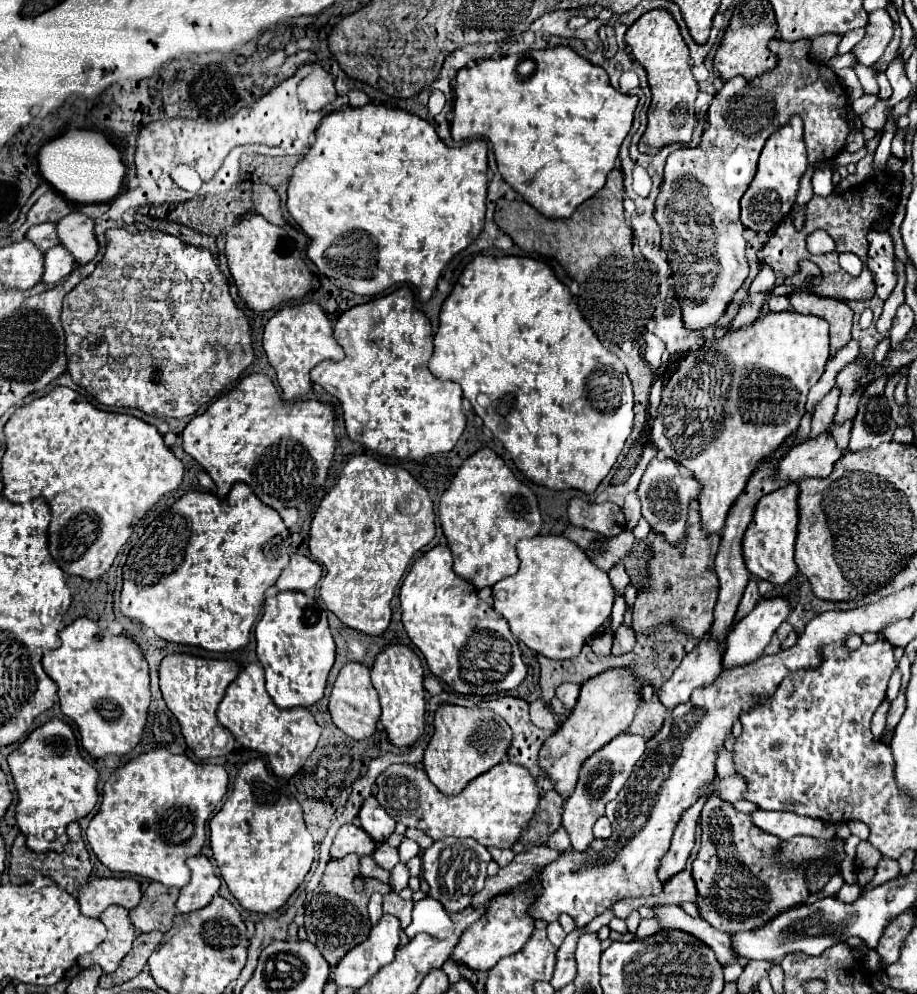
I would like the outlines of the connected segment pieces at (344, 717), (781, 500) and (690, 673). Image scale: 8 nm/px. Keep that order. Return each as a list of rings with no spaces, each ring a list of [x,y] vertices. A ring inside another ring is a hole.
[[[347,663],[341,671],[339,677],[333,685],[331,697],[329,697],[329,713],[333,723],[349,737],[353,739],[367,739],[375,733],[377,729],[377,721],[381,715],[381,707],[379,707],[379,697],[375,687],[371,685],[371,677],[369,677],[369,669],[361,663]]]
[[[789,483],[787,487],[763,495],[763,499],[757,501],[753,519],[743,535],[743,559],[747,571],[757,577],[765,579],[773,585],[785,585],[791,577],[795,577],[795,525],[797,525],[797,509],[795,509],[795,497],[797,497],[797,485]]]
[[[703,635],[691,653],[687,653],[681,665],[673,671],[671,679],[659,689],[659,699],[665,709],[675,709],[679,703],[687,703],[693,689],[711,685],[723,671],[723,643],[713,635]]]

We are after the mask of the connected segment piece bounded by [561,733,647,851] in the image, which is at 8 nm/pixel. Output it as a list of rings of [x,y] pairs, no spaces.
[[[623,733],[617,735],[615,739],[611,739],[611,743],[605,743],[599,751],[595,751],[591,757],[587,757],[581,765],[579,771],[579,779],[575,785],[575,791],[569,795],[569,799],[565,801],[563,807],[563,827],[569,833],[571,839],[571,847],[575,851],[585,851],[593,837],[593,825],[599,817],[603,817],[605,813],[605,805],[609,801],[613,801],[617,797],[617,793],[623,789],[625,781],[629,779],[637,759],[643,755],[647,739],[641,735],[631,735],[631,733]]]

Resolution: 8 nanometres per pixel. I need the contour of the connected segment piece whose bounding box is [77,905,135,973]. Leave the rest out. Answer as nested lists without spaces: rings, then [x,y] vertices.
[[[111,905],[107,907],[101,917],[99,917],[105,927],[107,927],[107,939],[91,953],[91,957],[85,954],[78,958],[78,965],[85,969],[94,964],[103,967],[105,973],[113,973],[123,957],[131,951],[131,943],[135,939],[135,927],[129,921],[129,911],[119,907],[119,905]]]

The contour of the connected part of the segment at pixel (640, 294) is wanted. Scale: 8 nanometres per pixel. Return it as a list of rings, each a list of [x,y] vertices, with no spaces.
[[[613,169],[607,177],[605,187],[595,197],[587,199],[579,207],[579,213],[569,219],[547,219],[521,199],[499,199],[495,207],[495,223],[513,239],[513,243],[521,251],[555,259],[567,271],[567,275],[579,283],[581,295],[577,297],[577,305],[587,323],[599,335],[599,341],[613,355],[619,355],[619,359],[625,363],[627,375],[633,383],[635,405],[649,407],[653,371],[643,359],[643,351],[647,325],[651,319],[655,319],[655,315],[663,313],[665,321],[673,321],[673,331],[679,331],[681,345],[685,345],[685,351],[693,351],[707,337],[711,337],[713,329],[727,327],[739,311],[739,303],[731,301],[727,311],[723,313],[723,319],[719,319],[713,327],[703,329],[701,333],[695,333],[693,329],[687,329],[683,325],[681,307],[677,303],[673,287],[667,287],[667,279],[657,279],[657,269],[655,277],[647,275],[647,267],[635,261],[631,231],[623,215],[623,173],[619,169]]]

